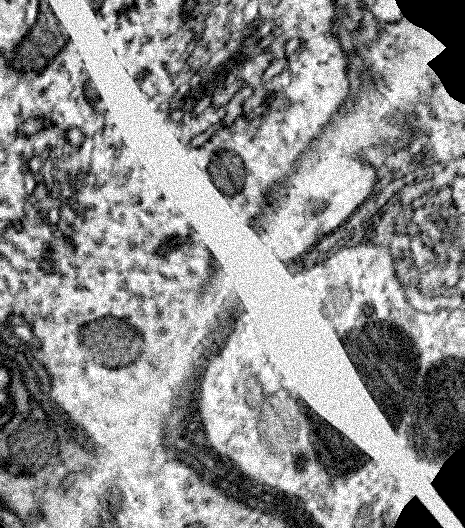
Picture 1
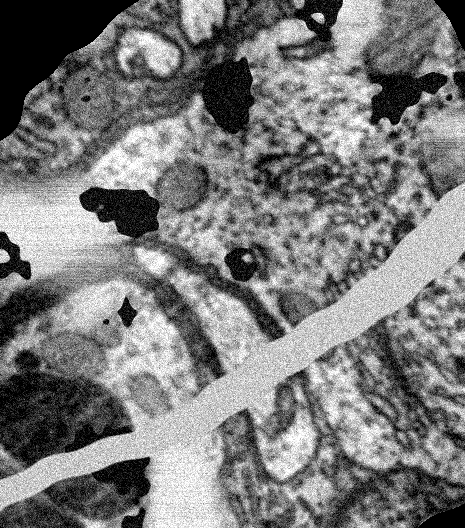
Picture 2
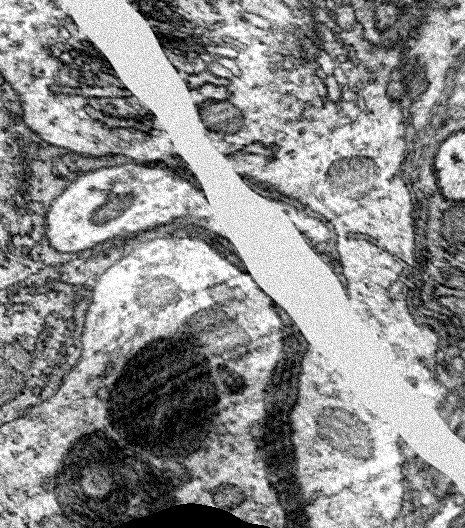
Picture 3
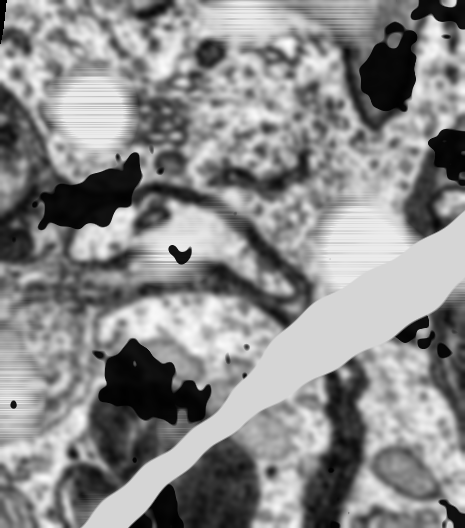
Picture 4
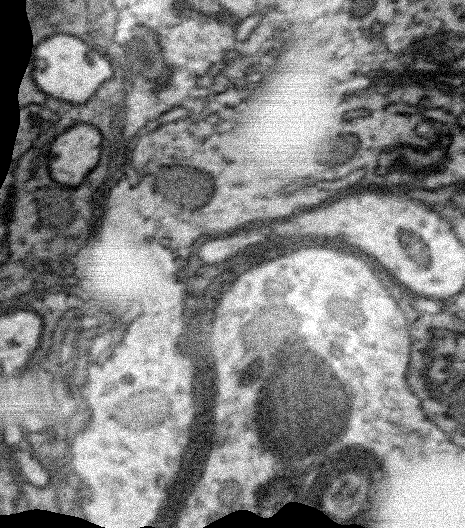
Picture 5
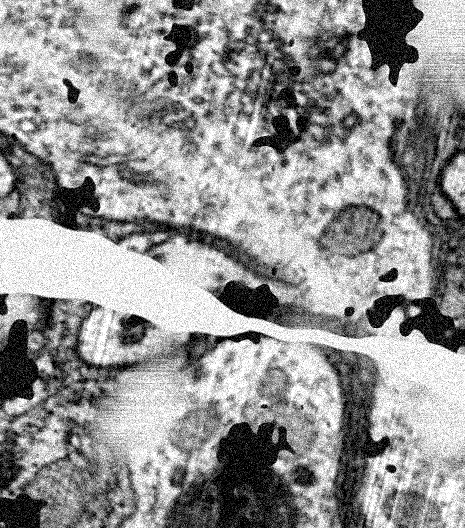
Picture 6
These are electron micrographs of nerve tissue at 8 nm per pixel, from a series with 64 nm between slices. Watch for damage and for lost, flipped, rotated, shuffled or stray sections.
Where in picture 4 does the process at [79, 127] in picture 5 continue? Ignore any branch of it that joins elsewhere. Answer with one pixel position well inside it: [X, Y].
[450, 204]

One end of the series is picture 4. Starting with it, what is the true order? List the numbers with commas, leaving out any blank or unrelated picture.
4, 2, 1, 6, 3, 5

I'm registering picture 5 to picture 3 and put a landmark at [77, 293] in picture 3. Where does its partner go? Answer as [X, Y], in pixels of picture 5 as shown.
[417, 329]

